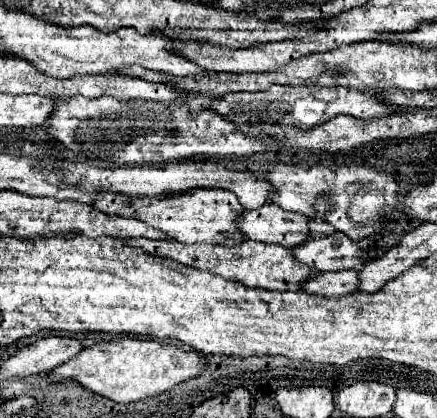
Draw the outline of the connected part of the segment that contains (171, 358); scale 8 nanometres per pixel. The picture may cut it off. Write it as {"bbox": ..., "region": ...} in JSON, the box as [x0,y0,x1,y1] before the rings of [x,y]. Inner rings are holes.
{"bbox":[49,338,209,402],"region":[[[119,338],[109,342],[99,342],[95,346],[83,348],[73,360],[57,366],[49,372],[51,382],[77,380],[87,390],[101,394],[113,402],[137,402],[143,398],[157,396],[179,382],[195,378],[209,366],[209,356],[197,350],[183,352],[175,344],[165,344],[151,338]]]}

